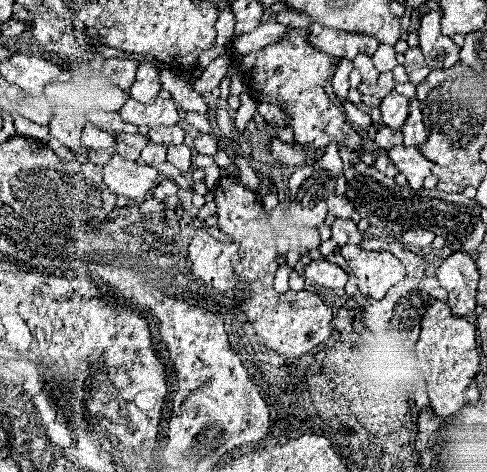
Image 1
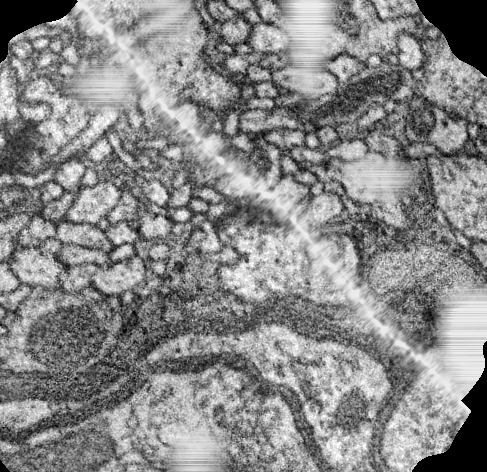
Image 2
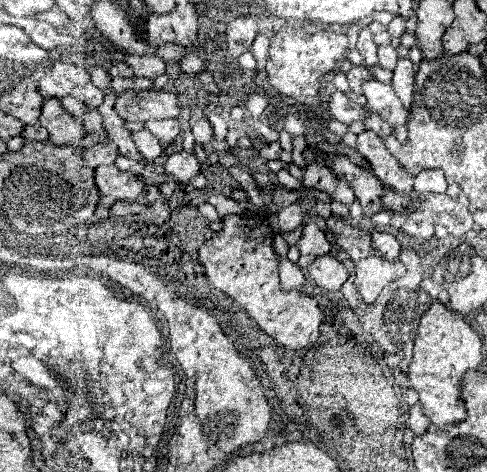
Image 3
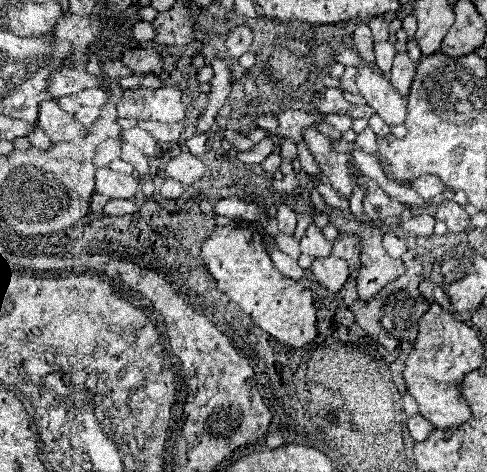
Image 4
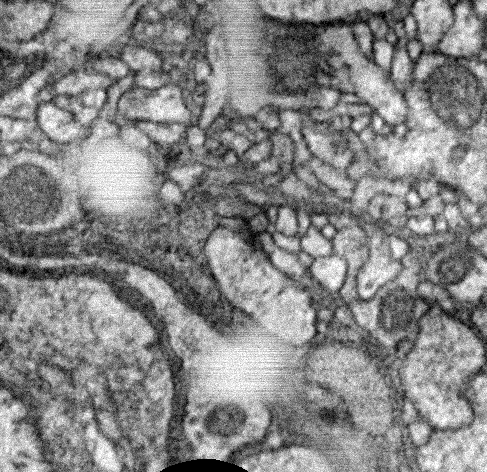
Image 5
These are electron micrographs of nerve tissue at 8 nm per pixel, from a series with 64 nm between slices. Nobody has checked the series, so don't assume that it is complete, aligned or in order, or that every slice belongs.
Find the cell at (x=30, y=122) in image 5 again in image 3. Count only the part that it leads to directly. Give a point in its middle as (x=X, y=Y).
(x=8, y=127)

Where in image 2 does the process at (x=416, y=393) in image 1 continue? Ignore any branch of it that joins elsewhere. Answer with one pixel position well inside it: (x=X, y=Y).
(x=483, y=253)

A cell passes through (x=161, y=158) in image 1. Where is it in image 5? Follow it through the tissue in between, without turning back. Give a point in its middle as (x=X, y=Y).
(x=129, y=136)

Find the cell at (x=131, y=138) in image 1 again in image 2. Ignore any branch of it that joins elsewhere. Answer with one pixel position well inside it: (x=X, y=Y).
(x=72, y=254)

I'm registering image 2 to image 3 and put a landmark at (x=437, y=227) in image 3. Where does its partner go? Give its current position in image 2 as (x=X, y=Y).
(x=382, y=101)

